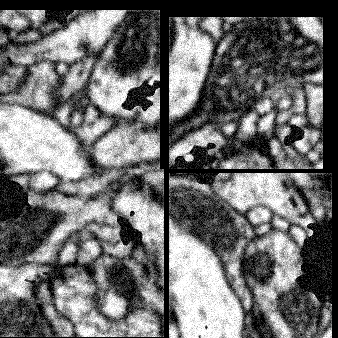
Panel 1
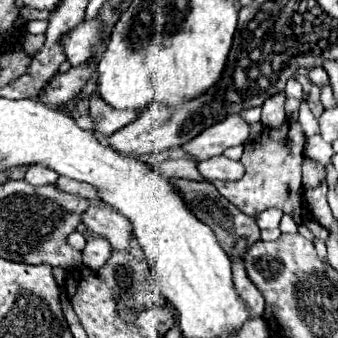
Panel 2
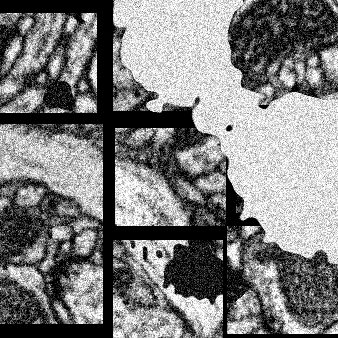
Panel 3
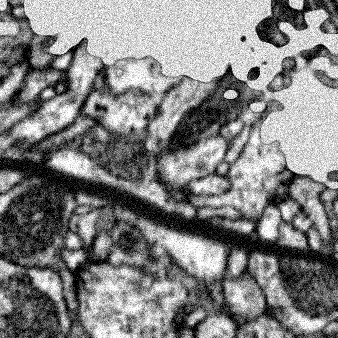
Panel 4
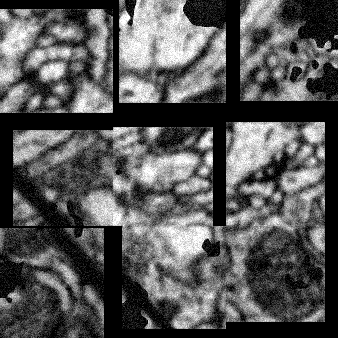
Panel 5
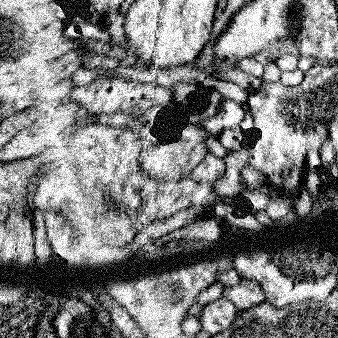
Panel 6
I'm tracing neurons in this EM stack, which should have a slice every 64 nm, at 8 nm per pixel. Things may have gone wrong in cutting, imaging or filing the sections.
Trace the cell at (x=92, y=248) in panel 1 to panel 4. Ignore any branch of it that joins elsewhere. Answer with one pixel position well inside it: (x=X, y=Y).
(x=101, y=249)

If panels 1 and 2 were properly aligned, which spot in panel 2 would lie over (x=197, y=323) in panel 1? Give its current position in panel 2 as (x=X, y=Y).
(x=199, y=320)

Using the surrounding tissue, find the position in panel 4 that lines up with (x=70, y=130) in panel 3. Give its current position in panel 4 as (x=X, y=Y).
(x=74, y=140)

